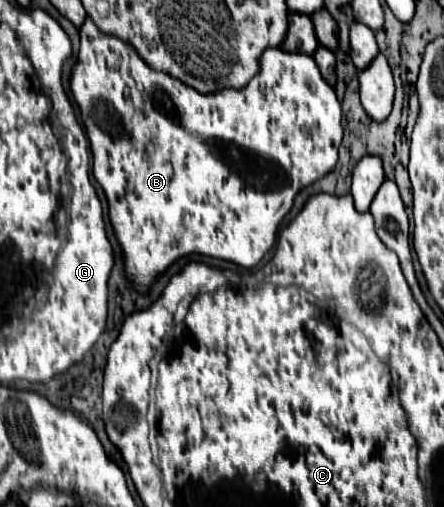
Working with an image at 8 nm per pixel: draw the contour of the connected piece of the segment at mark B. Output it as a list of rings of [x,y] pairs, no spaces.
[[[87,16],[83,26],[79,28],[79,56],[77,62],[71,68],[69,76],[69,88],[71,94],[79,106],[79,112],[83,116],[83,126],[89,138],[91,146],[91,156],[93,156],[93,166],[91,172],[99,186],[105,192],[107,198],[107,212],[109,220],[113,226],[113,234],[121,246],[123,252],[123,262],[125,262],[125,278],[133,286],[135,292],[139,294],[149,294],[151,286],[157,282],[157,278],[179,258],[187,254],[203,254],[209,258],[217,260],[227,260],[233,262],[241,268],[253,268],[265,252],[273,246],[277,226],[293,206],[293,198],[297,192],[315,180],[323,178],[329,174],[337,162],[337,150],[341,146],[343,138],[343,128],[341,128],[341,104],[335,96],[335,90],[321,78],[321,72],[317,70],[317,64],[313,62],[311,56],[307,54],[289,54],[281,48],[269,48],[261,54],[261,70],[251,82],[241,88],[241,90],[219,90],[217,94],[201,94],[193,90],[191,86],[185,86],[181,80],[149,68],[143,58],[137,54],[137,50],[123,42],[117,36],[109,36],[101,32],[93,20]]]

